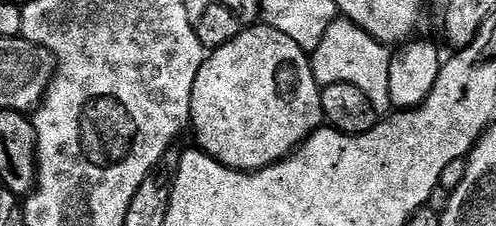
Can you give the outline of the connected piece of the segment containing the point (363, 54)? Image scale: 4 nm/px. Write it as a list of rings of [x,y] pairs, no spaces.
[[[337,19],[326,27],[326,33],[318,43],[318,47],[311,50],[310,60],[314,79],[321,87],[334,83],[350,83],[374,103],[374,111],[384,115],[392,109],[390,103],[390,63],[392,53],[385,42],[371,37],[365,29],[358,27],[350,20]]]

